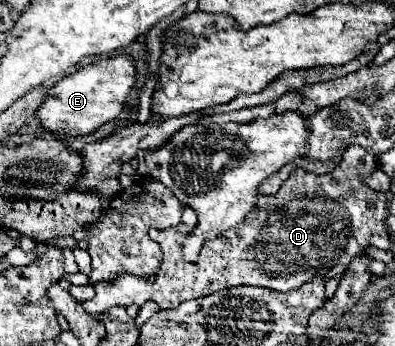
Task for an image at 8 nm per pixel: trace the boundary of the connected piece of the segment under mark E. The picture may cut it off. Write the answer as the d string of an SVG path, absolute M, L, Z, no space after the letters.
M129 54L99 60L97 64L89 64L77 70L75 74L65 76L61 82L57 82L49 90L47 100L37 110L37 118L41 118L43 128L61 136L75 138L91 134L105 122L113 122L123 112L125 102L135 84L137 84L137 70L135 70L135 60Z

